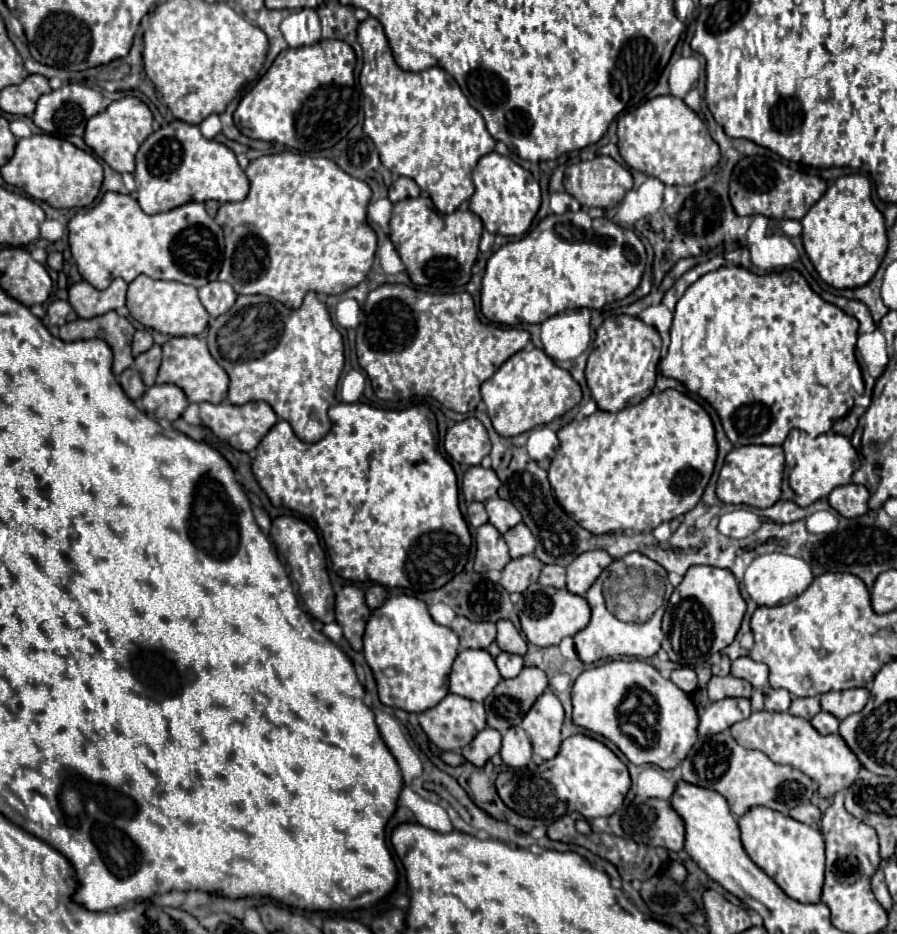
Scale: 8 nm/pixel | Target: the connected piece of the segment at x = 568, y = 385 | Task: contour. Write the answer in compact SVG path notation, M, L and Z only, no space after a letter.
M533 348L533 350L521 350L513 354L487 382L481 384L481 396L483 396L483 402L487 404L487 414L493 422L495 432L499 436L517 436L521 432L527 432L535 426L553 422L559 416L563 416L567 410L571 410L581 400L581 388L567 370L555 366L555 362L543 350Z

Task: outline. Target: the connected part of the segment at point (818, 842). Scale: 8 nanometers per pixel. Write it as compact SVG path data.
M751 808L741 820L741 840L751 860L765 870L769 878L793 900L803 904L821 902L823 880L825 880L825 844L819 830L791 820L781 812L769 808Z

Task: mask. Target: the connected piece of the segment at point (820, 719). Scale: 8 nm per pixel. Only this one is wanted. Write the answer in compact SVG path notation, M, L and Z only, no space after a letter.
M819 712L819 714L811 720L811 724L813 724L813 728L815 728L819 734L833 734L833 732L837 732L837 728L839 728L839 720L837 720L835 716L827 714L827 712Z

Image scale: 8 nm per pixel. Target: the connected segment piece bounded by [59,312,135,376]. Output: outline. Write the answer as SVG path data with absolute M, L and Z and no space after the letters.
M107 312L107 314L95 316L91 320L79 318L79 320L59 328L59 338L65 342L75 342L75 340L83 340L83 338L105 340L115 354L115 360L113 360L115 376L119 376L135 360L131 354L133 334L135 334L133 324L125 316L119 316L117 312Z

